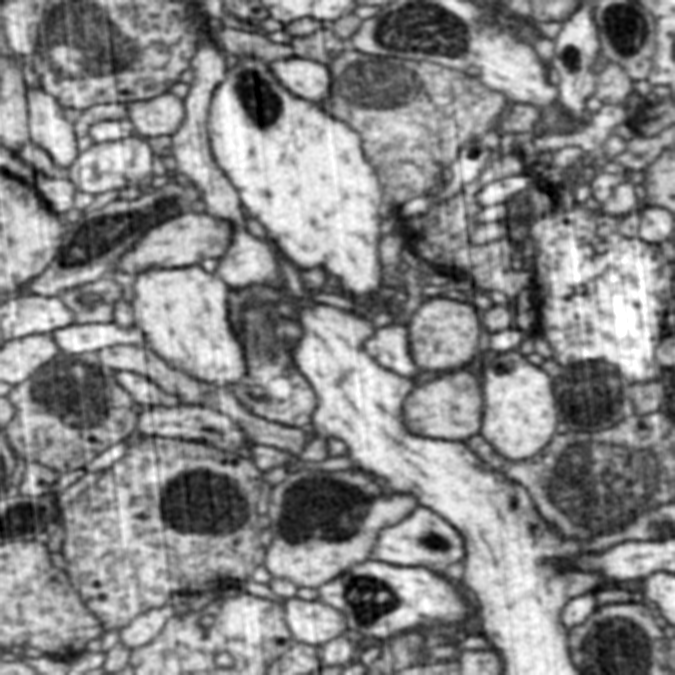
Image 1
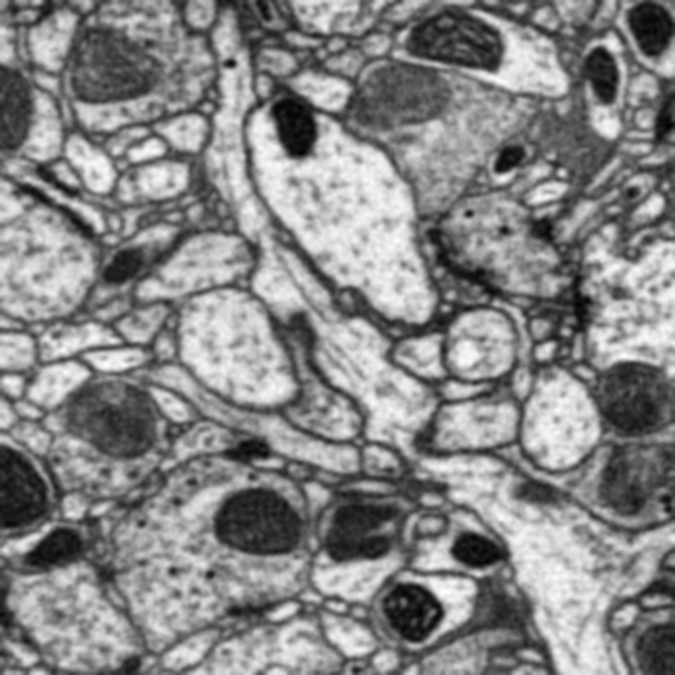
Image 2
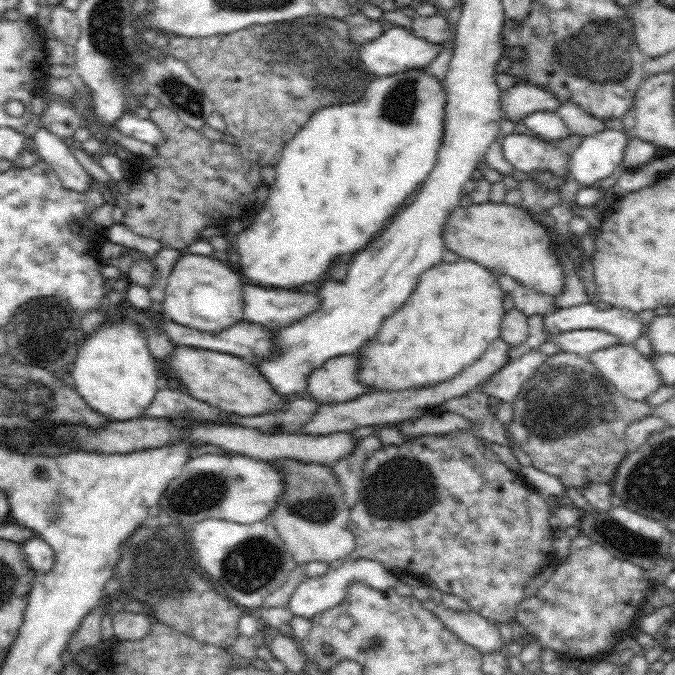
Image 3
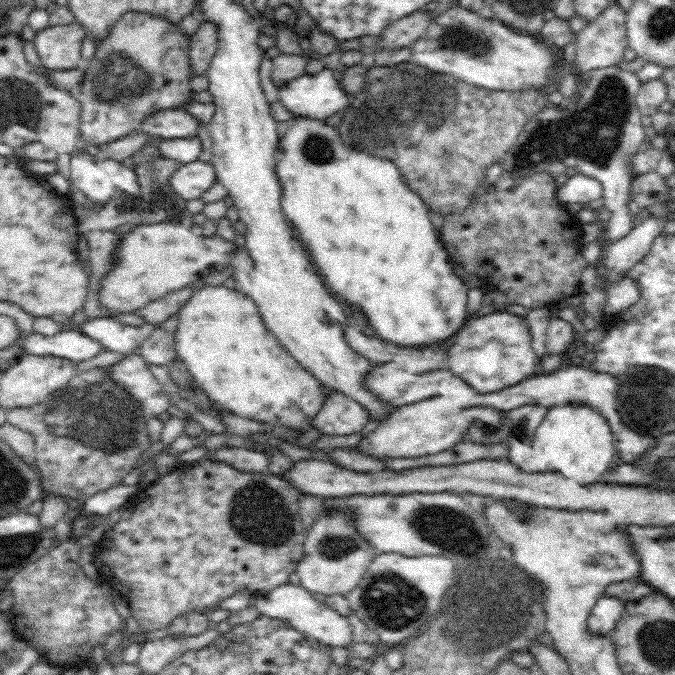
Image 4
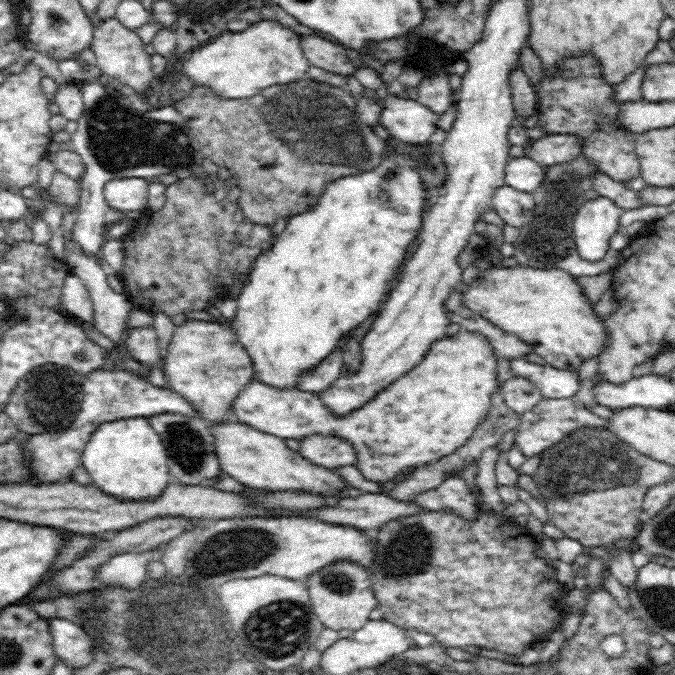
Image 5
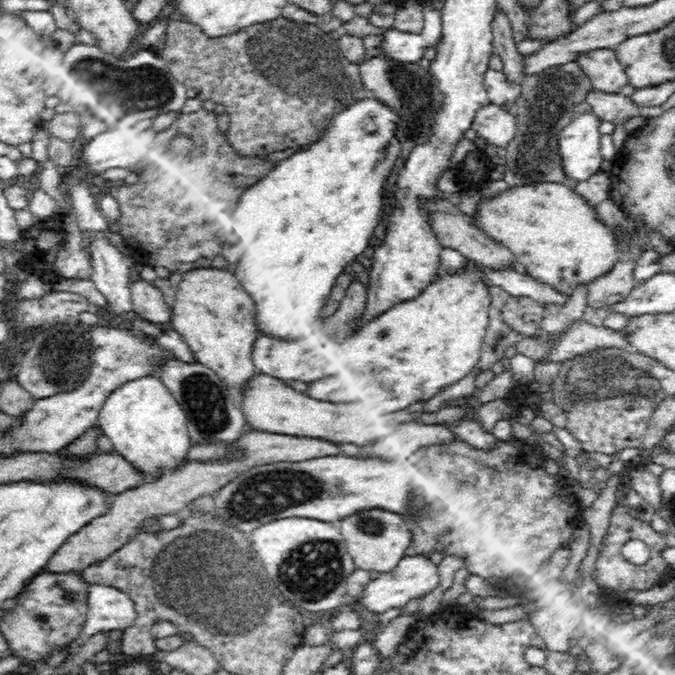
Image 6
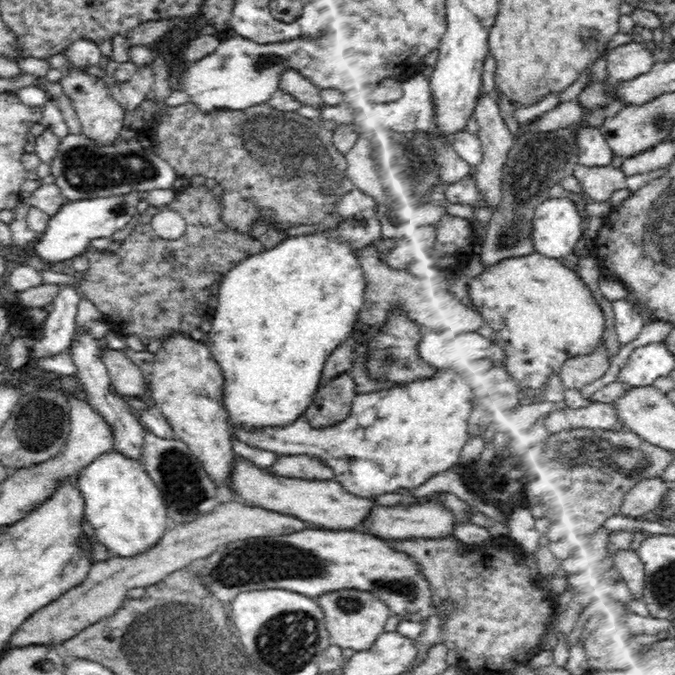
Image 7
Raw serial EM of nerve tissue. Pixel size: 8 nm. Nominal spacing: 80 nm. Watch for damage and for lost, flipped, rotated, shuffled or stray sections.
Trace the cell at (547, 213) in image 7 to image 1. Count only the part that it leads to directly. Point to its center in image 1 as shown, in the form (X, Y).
(45, 125)

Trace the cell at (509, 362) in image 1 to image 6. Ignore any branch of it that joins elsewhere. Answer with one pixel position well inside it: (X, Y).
(148, 429)

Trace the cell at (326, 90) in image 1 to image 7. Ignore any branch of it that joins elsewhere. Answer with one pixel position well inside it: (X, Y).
(413, 112)

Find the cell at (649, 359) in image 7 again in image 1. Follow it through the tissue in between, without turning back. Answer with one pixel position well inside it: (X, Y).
(81, 338)

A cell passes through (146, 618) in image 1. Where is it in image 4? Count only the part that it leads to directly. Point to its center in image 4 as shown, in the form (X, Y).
(154, 654)

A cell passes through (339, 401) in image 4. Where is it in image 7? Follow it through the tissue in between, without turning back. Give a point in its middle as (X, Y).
(296, 467)

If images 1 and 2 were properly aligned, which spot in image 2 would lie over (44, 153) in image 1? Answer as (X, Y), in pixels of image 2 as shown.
(77, 177)

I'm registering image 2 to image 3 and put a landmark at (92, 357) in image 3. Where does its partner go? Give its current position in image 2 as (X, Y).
(586, 418)

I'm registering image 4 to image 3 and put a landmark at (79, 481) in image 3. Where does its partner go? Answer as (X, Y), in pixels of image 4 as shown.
(577, 535)

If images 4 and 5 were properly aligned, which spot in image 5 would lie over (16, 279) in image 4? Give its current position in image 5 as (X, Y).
(668, 330)

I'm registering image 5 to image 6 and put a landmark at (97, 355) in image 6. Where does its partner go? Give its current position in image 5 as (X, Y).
(84, 393)

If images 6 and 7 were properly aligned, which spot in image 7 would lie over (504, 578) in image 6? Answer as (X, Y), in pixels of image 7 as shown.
(476, 658)

